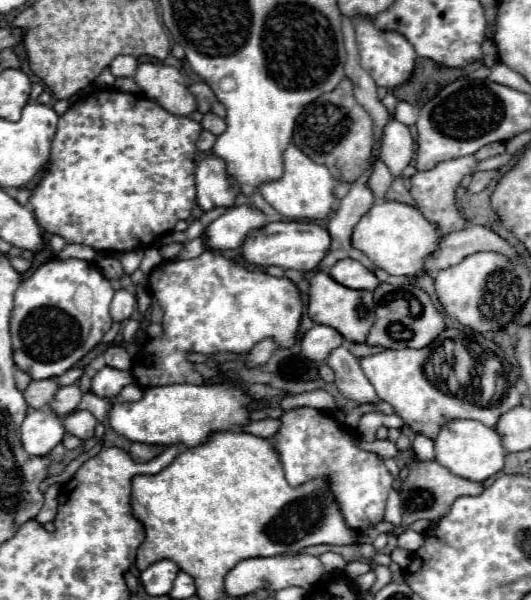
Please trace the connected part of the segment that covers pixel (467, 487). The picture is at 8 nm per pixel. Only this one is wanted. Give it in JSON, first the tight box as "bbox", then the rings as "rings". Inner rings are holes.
{"bbox":[399,453,483,527],"rings":[[[407,453],[405,457],[405,467],[409,469],[409,475],[405,479],[407,487],[405,491],[409,493],[407,501],[403,501],[403,519],[399,527],[409,527],[417,519],[429,519],[429,521],[439,521],[443,515],[447,515],[451,503],[461,497],[461,495],[481,495],[483,493],[483,483],[475,483],[463,477],[453,475],[447,471],[447,467],[439,465],[437,461],[421,461],[413,453]]]}

